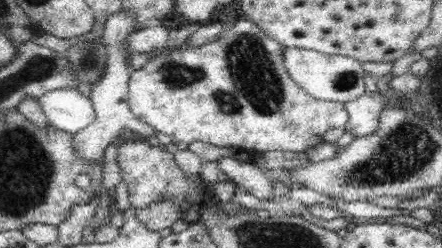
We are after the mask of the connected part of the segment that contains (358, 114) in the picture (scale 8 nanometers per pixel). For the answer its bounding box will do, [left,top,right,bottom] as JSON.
[345,97,384,137]

